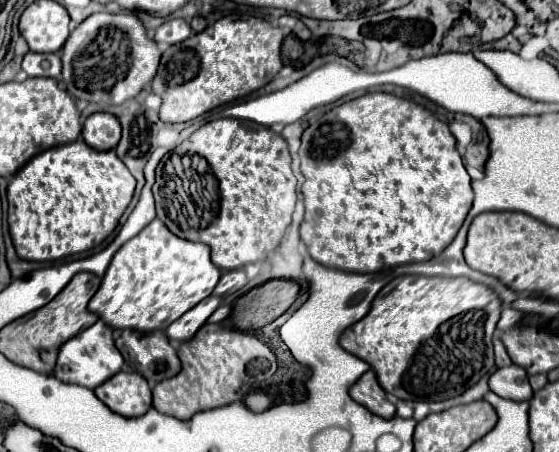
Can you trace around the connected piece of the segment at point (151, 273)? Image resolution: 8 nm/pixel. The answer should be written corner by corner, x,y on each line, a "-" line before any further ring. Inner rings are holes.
158,218
118,250
102,278
102,286
90,300
90,310
112,328
132,328
140,332
164,330
184,312
208,298
220,270
210,260
206,244
196,244
174,236

